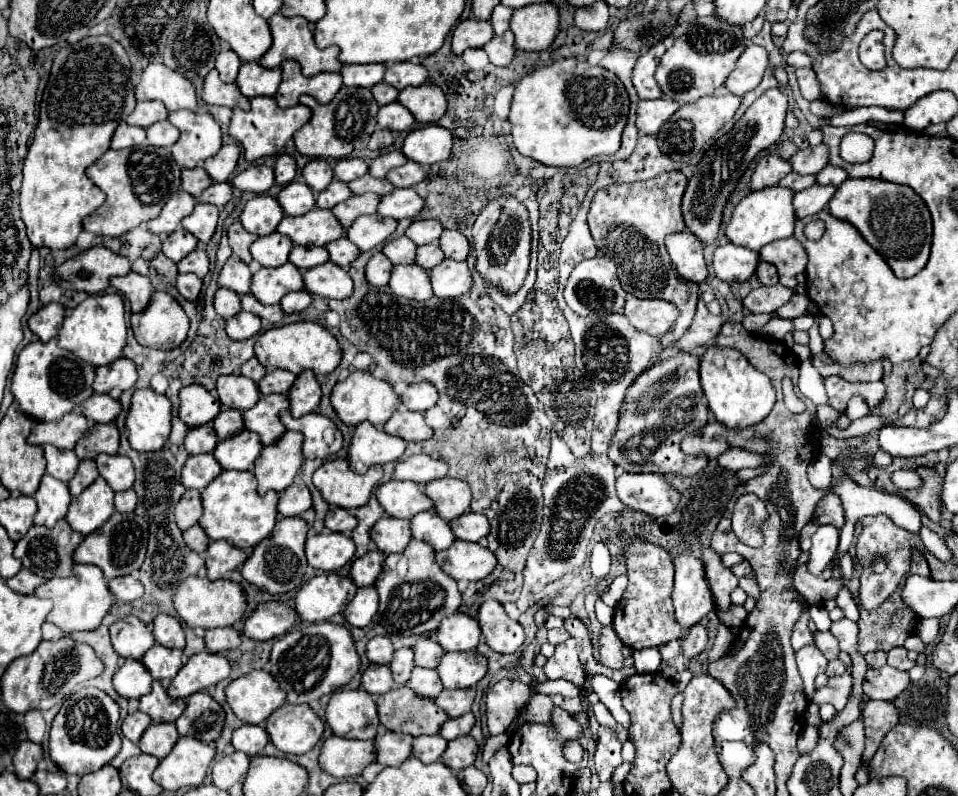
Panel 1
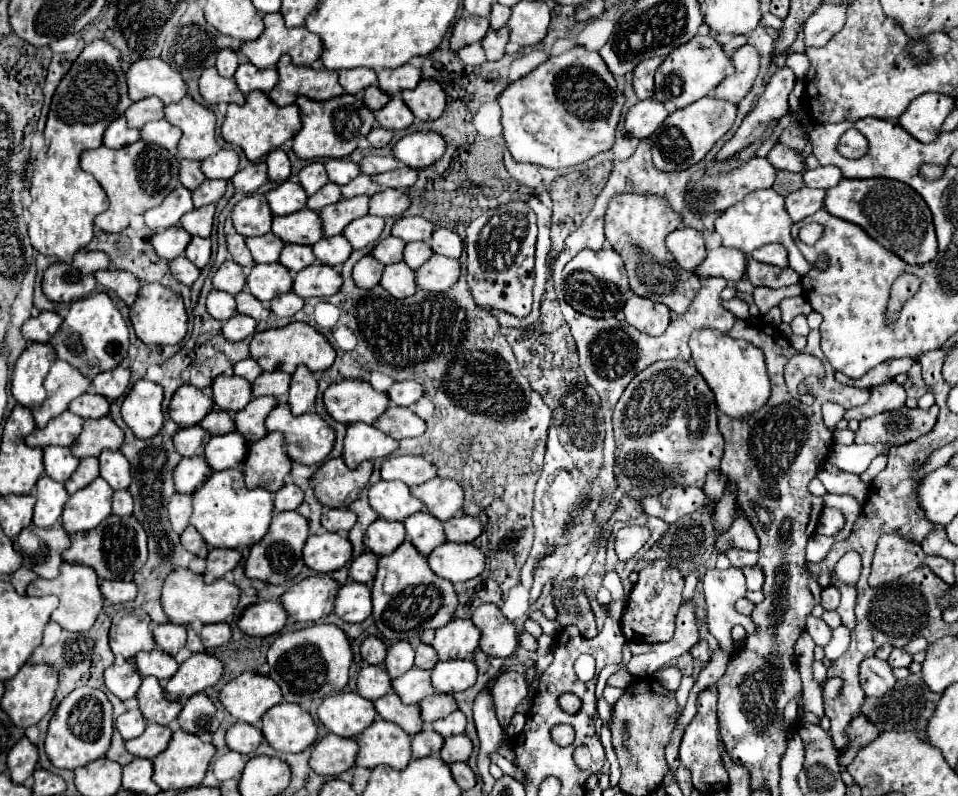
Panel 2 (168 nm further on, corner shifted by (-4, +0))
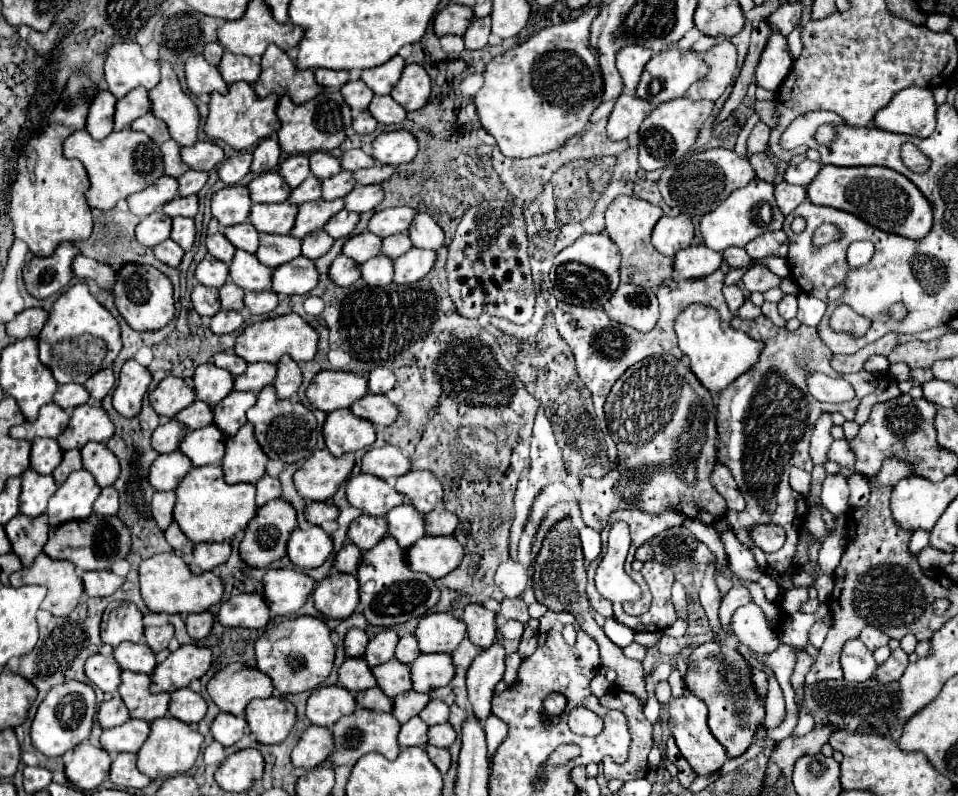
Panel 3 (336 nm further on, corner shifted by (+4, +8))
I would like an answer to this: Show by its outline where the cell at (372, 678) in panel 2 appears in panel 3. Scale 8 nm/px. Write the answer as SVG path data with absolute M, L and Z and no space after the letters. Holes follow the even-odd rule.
M347 658L339 668L337 684L351 692L361 692L377 686L373 670L369 668L369 664L365 664L365 658Z

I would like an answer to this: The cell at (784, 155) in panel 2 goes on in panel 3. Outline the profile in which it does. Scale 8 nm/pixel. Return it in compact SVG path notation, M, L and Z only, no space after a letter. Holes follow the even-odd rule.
M759 122L749 140L747 140L747 148L749 148L749 154L757 154L757 152L767 152L767 146L769 146L769 126Z

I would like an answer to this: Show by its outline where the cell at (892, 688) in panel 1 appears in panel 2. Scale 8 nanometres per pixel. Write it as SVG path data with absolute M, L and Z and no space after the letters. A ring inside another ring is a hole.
M869 656L859 666L861 688L867 696L883 696L897 682L891 666L885 660Z

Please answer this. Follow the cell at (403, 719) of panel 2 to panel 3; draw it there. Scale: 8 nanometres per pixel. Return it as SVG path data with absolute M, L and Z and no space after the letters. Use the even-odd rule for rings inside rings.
M369 688L369 690L363 690L363 692L357 692L355 694L357 698L357 704L363 706L363 708L369 708L369 710L379 710L379 712L393 712L393 700L387 698L381 688Z

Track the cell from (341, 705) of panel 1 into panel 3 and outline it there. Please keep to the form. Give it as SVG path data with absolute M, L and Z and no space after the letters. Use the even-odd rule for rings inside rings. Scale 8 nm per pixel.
M319 686L307 700L307 718L311 724L331 728L341 716L355 712L355 694L341 686Z

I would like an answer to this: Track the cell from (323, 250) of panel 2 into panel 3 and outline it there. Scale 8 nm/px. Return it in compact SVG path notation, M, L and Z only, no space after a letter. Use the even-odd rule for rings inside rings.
M317 230L317 232L311 232L309 236L303 238L303 246L301 246L301 254L311 258L311 260L317 260L319 256L323 256L325 252L329 252L329 248L333 246L333 238L323 232L323 230Z

